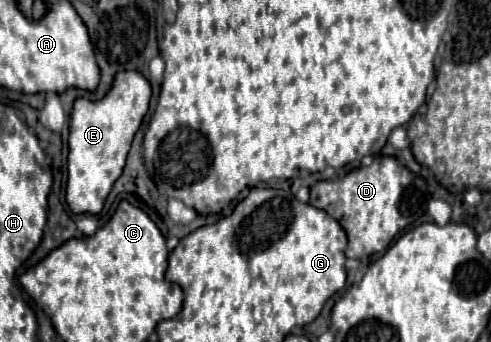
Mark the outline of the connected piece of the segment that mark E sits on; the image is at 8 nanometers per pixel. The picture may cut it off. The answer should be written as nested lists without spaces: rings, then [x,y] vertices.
[[[117,73],[113,89],[101,101],[77,99],[71,113],[71,135],[69,135],[69,159],[67,159],[67,191],[65,199],[73,213],[101,213],[107,195],[111,193],[115,181],[121,177],[131,141],[141,127],[141,121],[149,109],[151,85],[149,81],[135,73]]]

